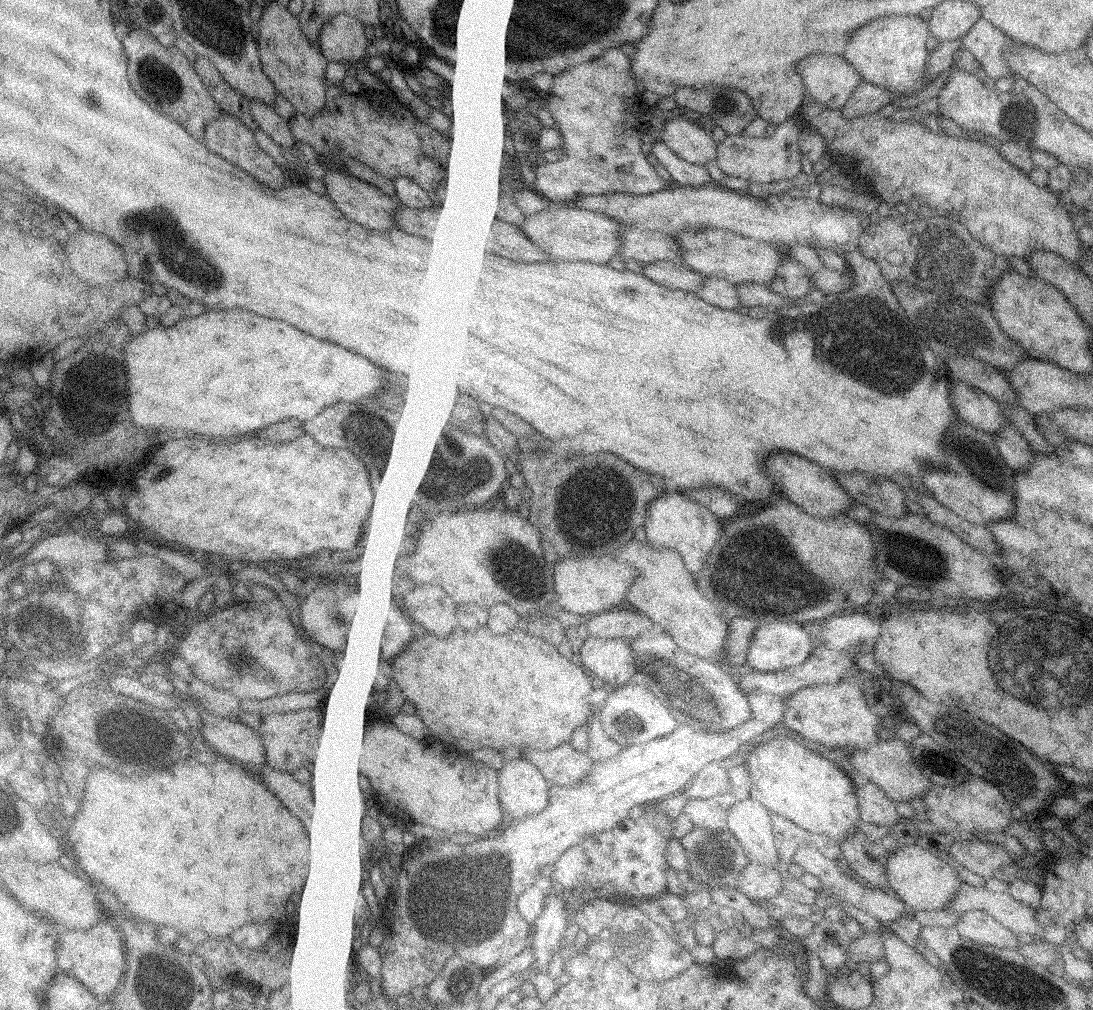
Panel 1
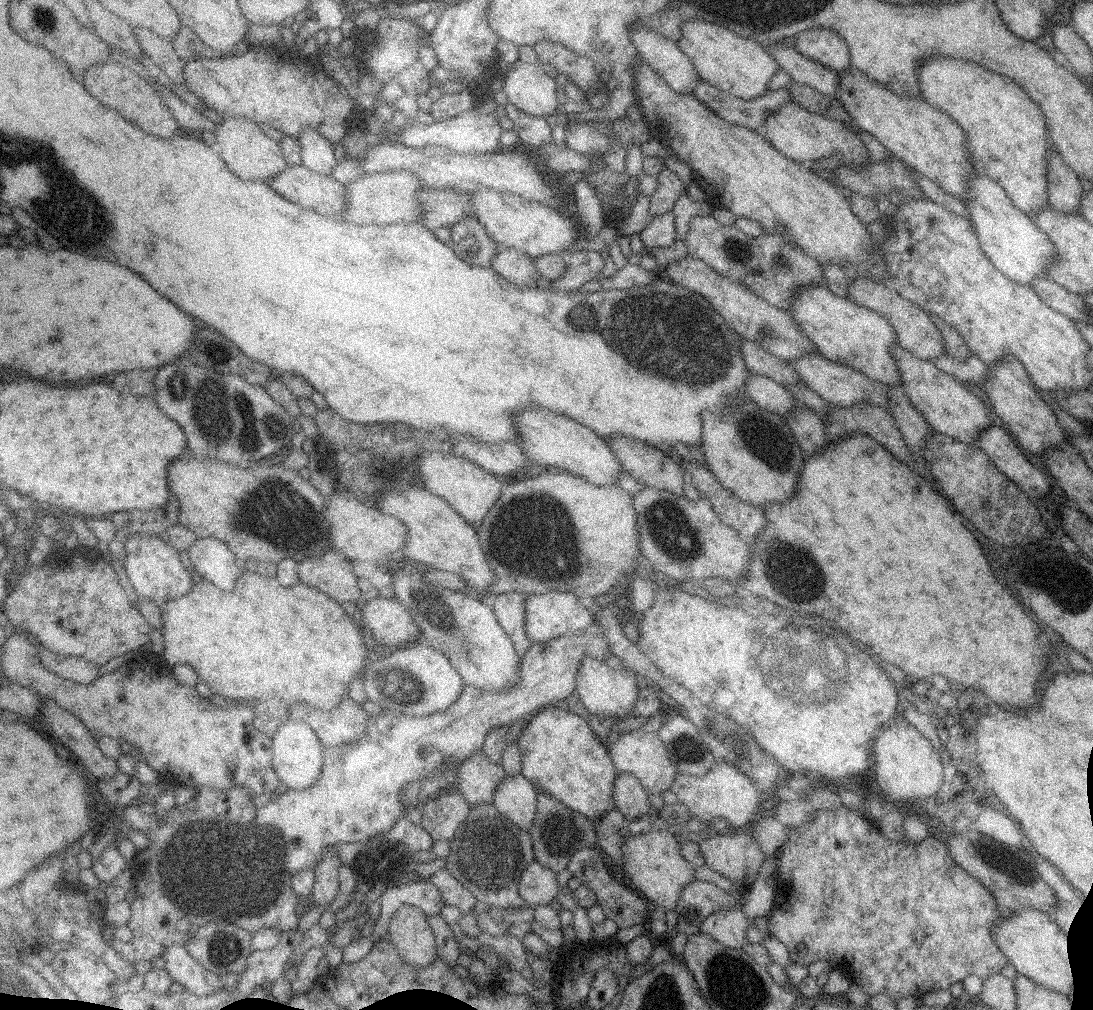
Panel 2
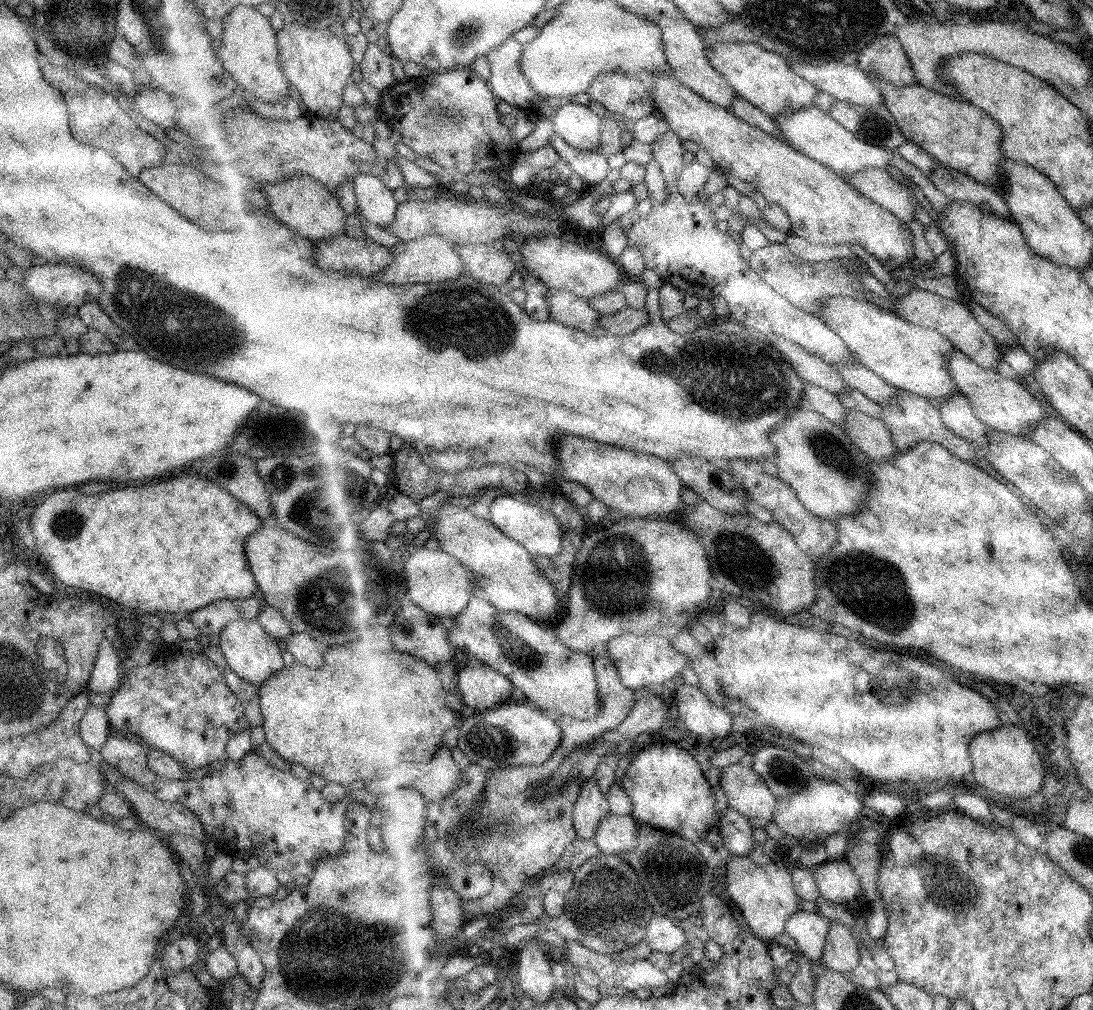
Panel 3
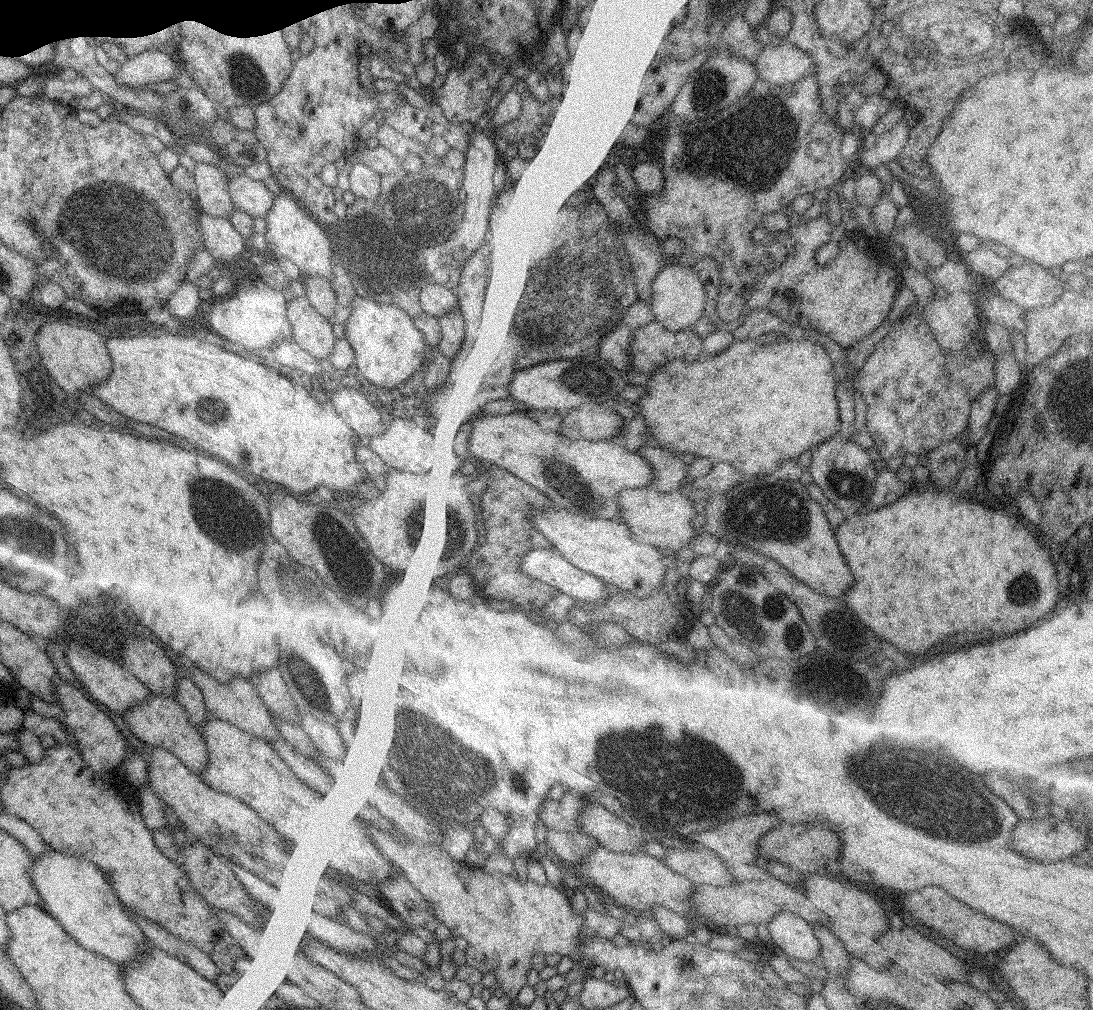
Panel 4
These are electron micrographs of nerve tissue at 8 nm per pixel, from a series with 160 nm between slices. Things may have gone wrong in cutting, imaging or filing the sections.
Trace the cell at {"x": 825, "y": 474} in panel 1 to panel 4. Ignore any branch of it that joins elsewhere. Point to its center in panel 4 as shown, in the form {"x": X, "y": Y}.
{"x": 430, "y": 619}

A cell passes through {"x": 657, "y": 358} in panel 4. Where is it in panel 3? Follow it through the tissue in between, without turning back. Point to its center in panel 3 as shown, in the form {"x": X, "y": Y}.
{"x": 440, "y": 777}

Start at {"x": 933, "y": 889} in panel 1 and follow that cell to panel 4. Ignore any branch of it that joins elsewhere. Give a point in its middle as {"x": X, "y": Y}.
{"x": 292, "y": 234}

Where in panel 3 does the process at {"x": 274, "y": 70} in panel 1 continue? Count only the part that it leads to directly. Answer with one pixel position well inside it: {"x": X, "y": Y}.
{"x": 250, "y": 48}

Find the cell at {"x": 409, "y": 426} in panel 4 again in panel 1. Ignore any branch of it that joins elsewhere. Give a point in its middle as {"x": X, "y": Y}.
{"x": 779, "y": 645}

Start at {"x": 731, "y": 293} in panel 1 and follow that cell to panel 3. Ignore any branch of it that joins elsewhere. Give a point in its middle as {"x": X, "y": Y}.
{"x": 569, "y": 310}

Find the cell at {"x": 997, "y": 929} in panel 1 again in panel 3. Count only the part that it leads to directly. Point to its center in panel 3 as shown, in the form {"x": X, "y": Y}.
{"x": 840, "y": 954}

